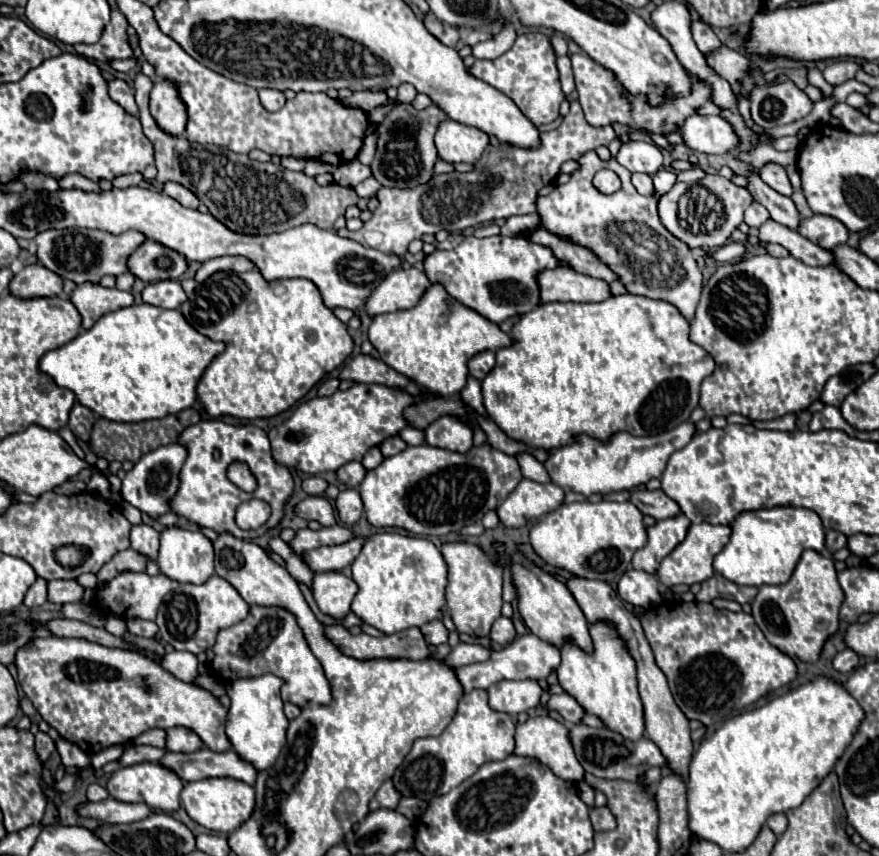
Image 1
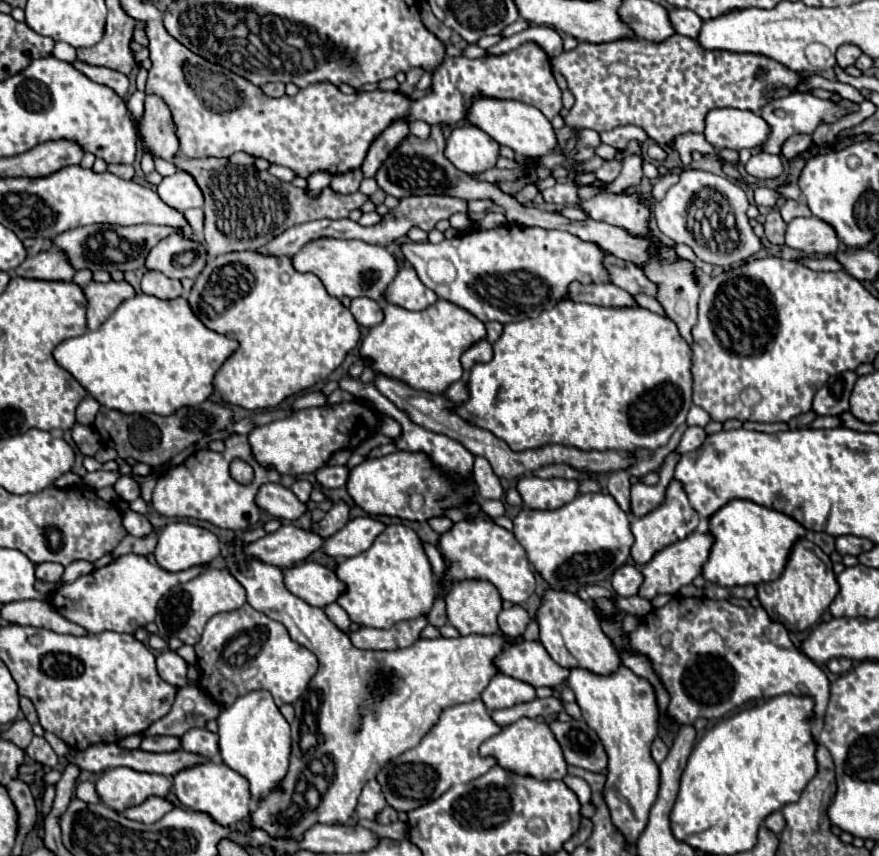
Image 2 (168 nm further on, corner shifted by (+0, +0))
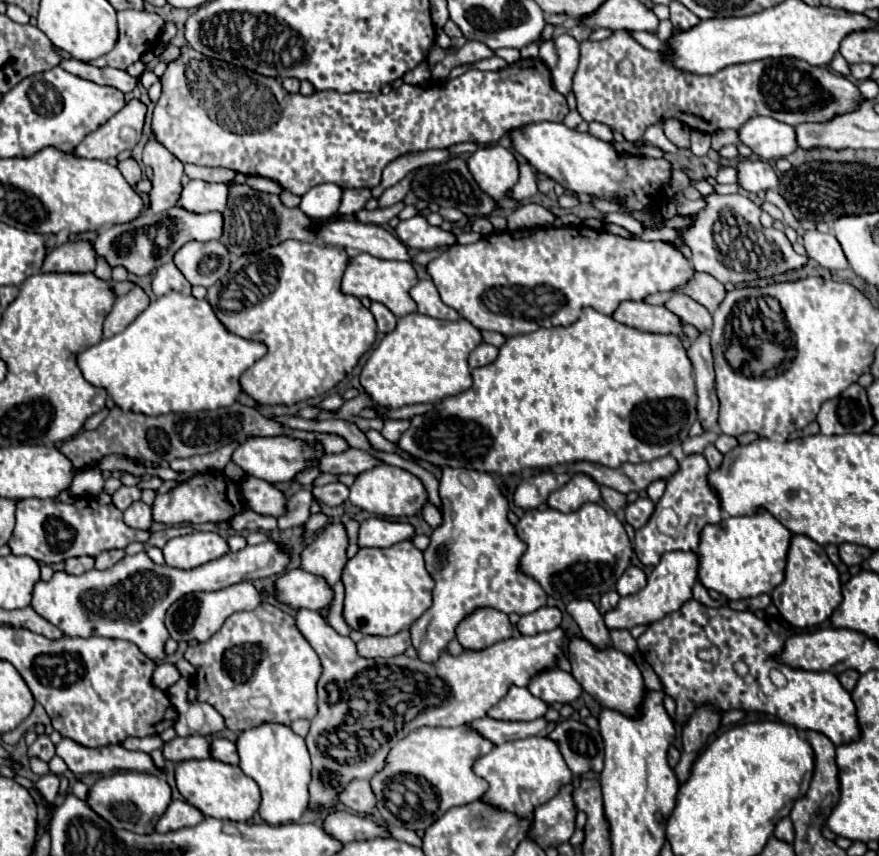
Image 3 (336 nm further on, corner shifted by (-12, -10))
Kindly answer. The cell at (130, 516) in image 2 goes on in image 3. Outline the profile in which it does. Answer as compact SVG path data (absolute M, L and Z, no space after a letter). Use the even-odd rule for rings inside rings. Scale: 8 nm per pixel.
M134 502L128 510L124 510L124 522L136 530L150 530L152 528L152 508L144 502Z

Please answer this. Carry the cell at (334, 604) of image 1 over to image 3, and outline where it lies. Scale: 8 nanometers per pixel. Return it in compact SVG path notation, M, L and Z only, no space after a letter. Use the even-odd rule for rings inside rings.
M288 570L278 578L276 590L278 600L294 610L322 610L334 598L334 590L328 588L328 582L322 576L312 576L304 570Z

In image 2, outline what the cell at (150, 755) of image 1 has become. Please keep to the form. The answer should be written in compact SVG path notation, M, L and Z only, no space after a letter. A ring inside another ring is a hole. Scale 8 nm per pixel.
M144 736L140 748L146 752L174 752L180 748L180 738L176 738L176 736Z

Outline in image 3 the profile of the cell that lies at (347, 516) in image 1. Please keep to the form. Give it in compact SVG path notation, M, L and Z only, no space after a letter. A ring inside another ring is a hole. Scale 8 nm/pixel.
M328 524L302 552L302 570L322 576L330 586L334 586L342 574L344 564L348 562L346 548L348 548L346 526Z

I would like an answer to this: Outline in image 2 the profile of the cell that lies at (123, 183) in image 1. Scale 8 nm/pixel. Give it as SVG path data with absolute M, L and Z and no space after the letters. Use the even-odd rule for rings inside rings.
M110 164L108 170L124 180L132 180L132 176L134 176L134 168L130 164Z

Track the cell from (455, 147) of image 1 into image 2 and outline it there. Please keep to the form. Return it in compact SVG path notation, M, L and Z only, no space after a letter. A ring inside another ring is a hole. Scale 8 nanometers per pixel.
M464 124L452 130L446 140L446 158L466 174L480 174L496 166L500 144L478 126Z

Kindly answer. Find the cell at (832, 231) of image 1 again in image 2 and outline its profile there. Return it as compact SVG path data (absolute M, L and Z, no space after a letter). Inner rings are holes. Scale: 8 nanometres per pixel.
M794 218L786 228L786 246L806 252L808 256L832 256L838 252L840 240L832 226L824 220L810 218Z

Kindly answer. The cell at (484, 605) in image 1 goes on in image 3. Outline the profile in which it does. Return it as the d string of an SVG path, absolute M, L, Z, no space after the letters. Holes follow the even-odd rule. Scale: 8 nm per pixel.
M476 608L468 620L462 620L456 626L456 638L460 640L464 650L482 650L486 646L492 646L498 640L506 640L512 636L512 624L504 612L496 612L496 608Z

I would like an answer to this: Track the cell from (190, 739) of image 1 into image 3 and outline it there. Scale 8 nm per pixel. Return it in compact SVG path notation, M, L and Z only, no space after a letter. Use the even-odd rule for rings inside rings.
M212 738L210 740L210 756L214 760L226 762L226 764L238 764L236 756L236 744L226 738Z

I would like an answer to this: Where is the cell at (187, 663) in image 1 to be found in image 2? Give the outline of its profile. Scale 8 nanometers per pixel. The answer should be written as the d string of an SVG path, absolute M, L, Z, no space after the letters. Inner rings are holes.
M166 650L156 658L156 670L160 678L172 686L190 686L186 680L186 668L188 664L172 650Z

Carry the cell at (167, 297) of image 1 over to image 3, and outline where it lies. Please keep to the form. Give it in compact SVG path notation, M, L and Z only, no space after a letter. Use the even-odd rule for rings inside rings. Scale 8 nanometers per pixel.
M168 262L168 264L164 264L164 266L160 266L158 270L156 270L156 276L154 276L154 280L152 280L152 292L156 294L156 296L164 296L164 294L168 294L168 292L172 292L172 290L176 290L176 292L182 292L182 294L190 294L190 284L188 284L188 280L182 276L182 272L172 264L172 262Z

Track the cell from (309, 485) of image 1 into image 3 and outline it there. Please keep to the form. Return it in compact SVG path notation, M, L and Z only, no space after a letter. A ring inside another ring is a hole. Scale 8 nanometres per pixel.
M300 490L296 492L290 500L288 500L288 512L286 516L278 518L278 526L284 528L292 528L298 524L306 524L310 520L310 504L312 504L314 496L308 490Z

